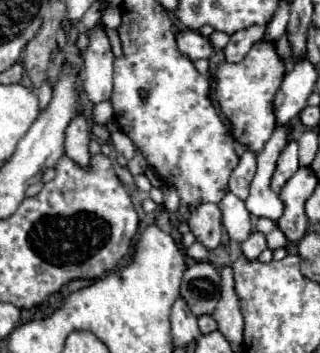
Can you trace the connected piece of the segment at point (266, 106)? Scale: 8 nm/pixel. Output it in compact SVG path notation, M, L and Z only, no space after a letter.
M258 42L252 46L252 50L246 54L242 62L238 64L220 62L214 76L216 76L216 100L224 116L232 122L232 136L258 154L276 128L272 100L284 78L284 62L278 58L276 48L272 44Z

